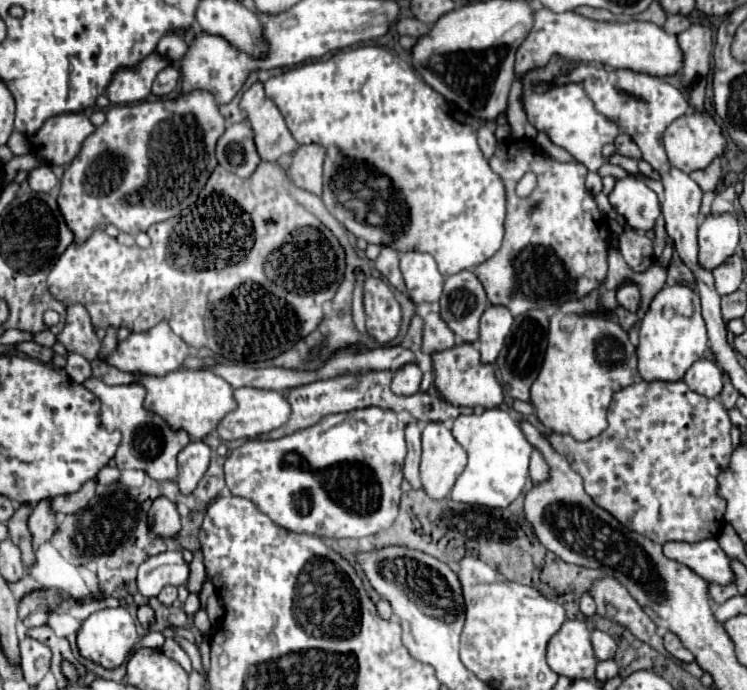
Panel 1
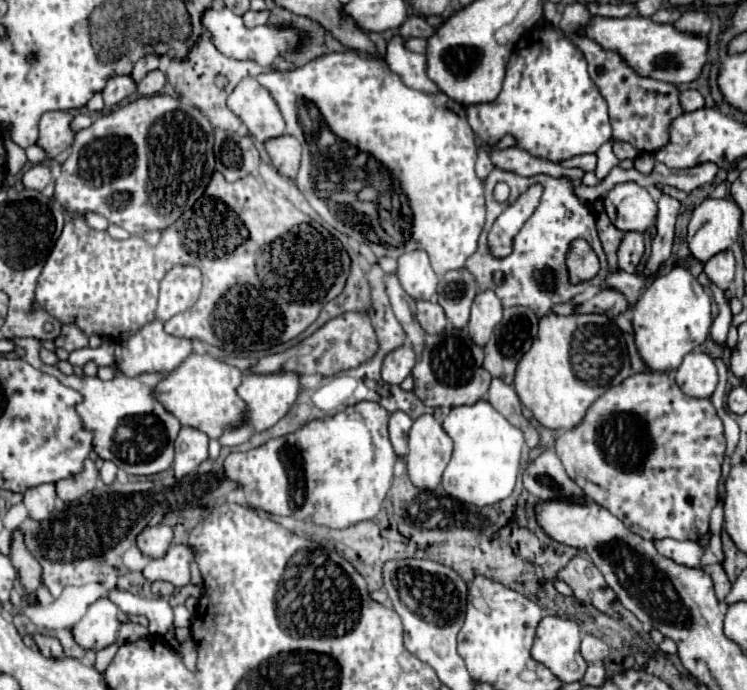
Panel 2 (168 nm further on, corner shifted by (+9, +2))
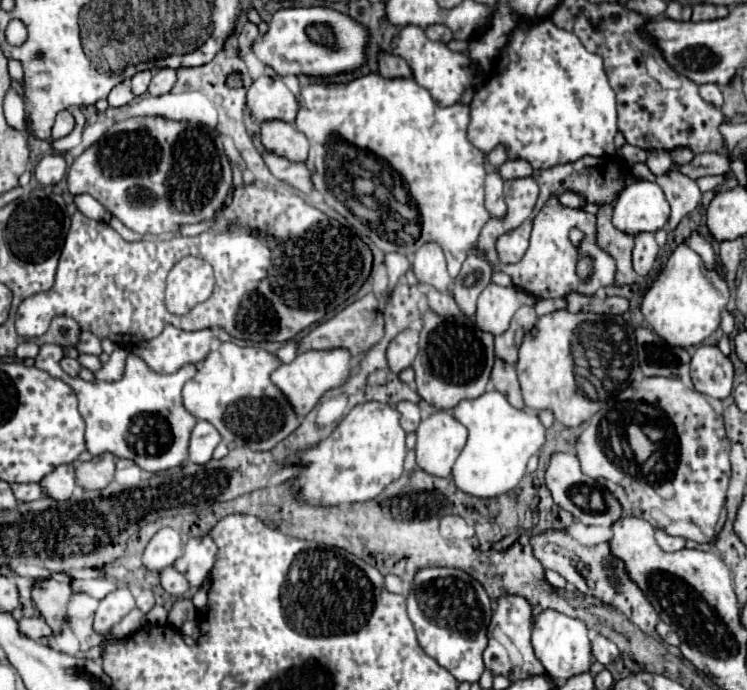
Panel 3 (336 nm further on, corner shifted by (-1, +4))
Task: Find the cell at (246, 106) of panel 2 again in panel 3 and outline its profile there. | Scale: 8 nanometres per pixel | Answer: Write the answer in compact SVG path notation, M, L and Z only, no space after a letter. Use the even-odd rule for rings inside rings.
M282 77L256 79L248 89L246 105L258 123L266 119L280 119L292 123L298 113L298 101L294 93L284 85Z

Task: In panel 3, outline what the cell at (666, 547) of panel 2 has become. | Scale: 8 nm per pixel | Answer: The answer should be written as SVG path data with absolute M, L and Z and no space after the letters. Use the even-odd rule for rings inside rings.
M656 529L656 541L658 541L658 545L660 545L664 551L678 551L678 549L682 549L684 543L686 543L686 539L682 539L682 537L672 537L672 535L664 533L662 529Z

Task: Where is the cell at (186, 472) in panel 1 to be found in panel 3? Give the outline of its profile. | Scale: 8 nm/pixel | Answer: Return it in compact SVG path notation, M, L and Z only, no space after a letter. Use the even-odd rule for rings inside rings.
M198 421L190 437L190 461L206 463L212 459L214 447L222 441L216 427L208 421Z

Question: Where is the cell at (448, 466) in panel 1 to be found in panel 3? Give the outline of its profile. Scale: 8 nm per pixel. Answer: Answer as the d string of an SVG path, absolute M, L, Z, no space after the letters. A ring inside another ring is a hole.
M436 411L416 429L416 461L426 473L448 477L466 443L466 427L446 411Z

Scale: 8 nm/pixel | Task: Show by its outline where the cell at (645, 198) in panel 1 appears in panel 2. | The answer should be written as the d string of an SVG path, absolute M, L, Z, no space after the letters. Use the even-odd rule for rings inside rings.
M636 183L614 185L604 197L606 213L620 231L646 231L656 217L656 203Z

